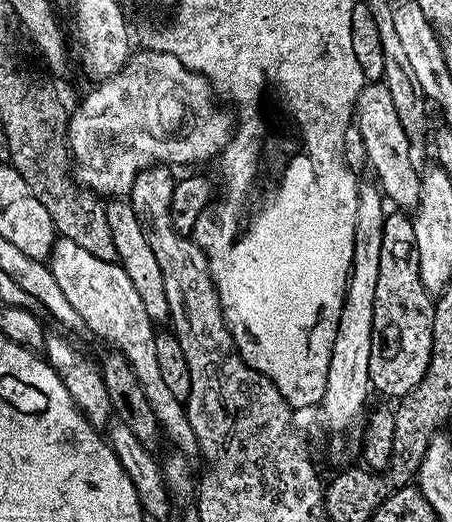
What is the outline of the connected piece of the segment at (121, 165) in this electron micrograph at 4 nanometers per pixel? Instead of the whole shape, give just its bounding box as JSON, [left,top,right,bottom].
[67,50,233,197]

